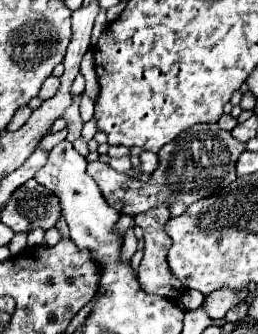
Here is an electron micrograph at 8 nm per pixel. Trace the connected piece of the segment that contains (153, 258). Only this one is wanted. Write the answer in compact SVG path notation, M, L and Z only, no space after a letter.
M156 205L150 211L134 217L136 225L144 229L144 241L146 241L144 259L138 267L138 281L146 293L156 293L156 295L162 295L168 299L178 299L178 297L182 297L182 293L186 289L182 289L182 283L176 277L172 277L168 261L166 261L166 253L170 249L170 237L166 235L166 221L168 219L170 219L170 209L166 209L166 205Z

